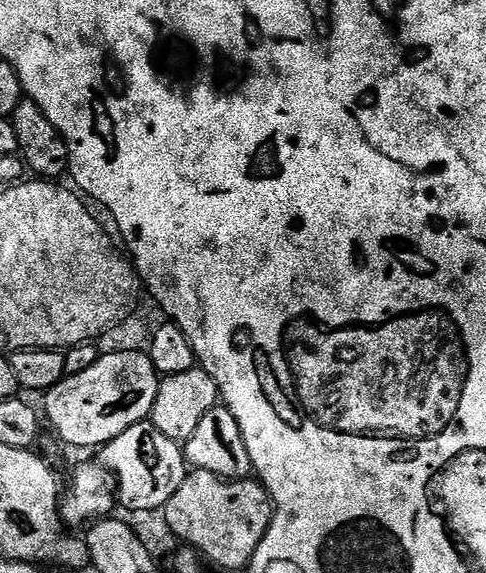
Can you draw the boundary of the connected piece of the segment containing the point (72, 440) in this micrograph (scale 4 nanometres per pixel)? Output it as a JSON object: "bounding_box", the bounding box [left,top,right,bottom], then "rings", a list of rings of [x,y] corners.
{"bounding_box":[45,350,159,447],"rings":[[[138,350],[116,352],[115,355],[101,355],[96,360],[96,364],[92,364],[92,368],[84,368],[84,372],[79,374],[67,374],[51,390],[45,391],[45,421],[49,429],[51,426],[70,446],[104,447],[112,440],[116,440],[120,432],[128,432],[128,428],[149,419],[152,404],[156,404],[159,381],[158,369],[152,364],[149,353]]]}

